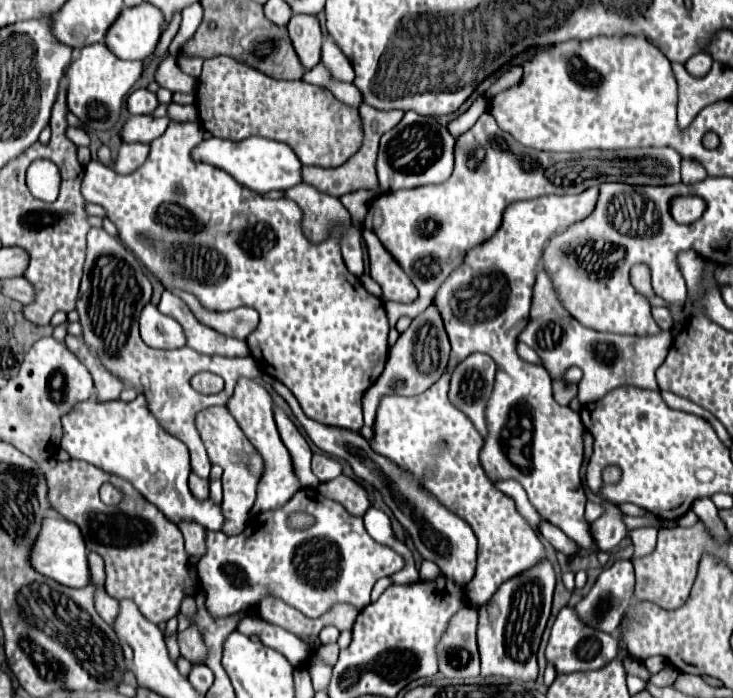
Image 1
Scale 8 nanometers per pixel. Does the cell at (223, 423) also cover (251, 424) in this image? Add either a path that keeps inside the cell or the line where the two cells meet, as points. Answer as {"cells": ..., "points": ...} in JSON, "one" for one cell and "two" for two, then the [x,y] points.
{"cells":"two","points":[[225,408],[237,421],[239,428],[243,430],[245,436],[251,441],[255,450],[261,455],[261,458],[263,458],[263,473],[260,478]]}

